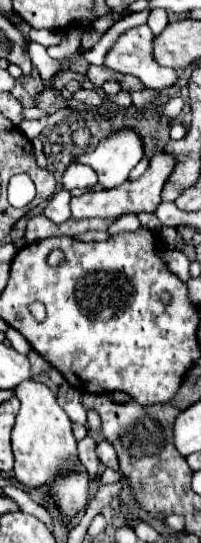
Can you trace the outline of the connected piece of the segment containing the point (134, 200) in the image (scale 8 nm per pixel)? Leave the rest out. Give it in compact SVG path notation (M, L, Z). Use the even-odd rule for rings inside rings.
M160 151L152 157L150 161L150 167L146 169L146 173L134 181L126 181L122 183L120 187L114 187L114 189L102 189L102 191L94 191L94 193L84 193L82 197L74 197L72 199L72 217L74 219L86 219L86 217L102 217L102 219L116 219L116 217L122 217L126 213L140 213L140 211L146 211L146 213L154 213L156 207L160 205L160 193L162 193L162 187L166 183L166 179L170 177L172 173L172 167L176 165L176 157L166 153L166 151Z

